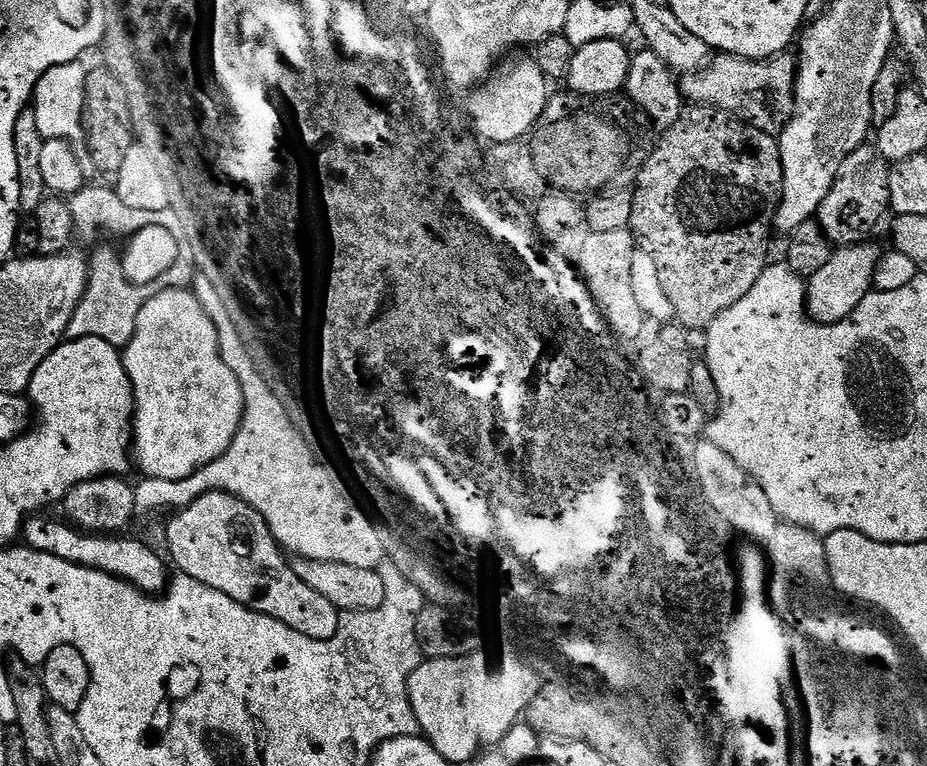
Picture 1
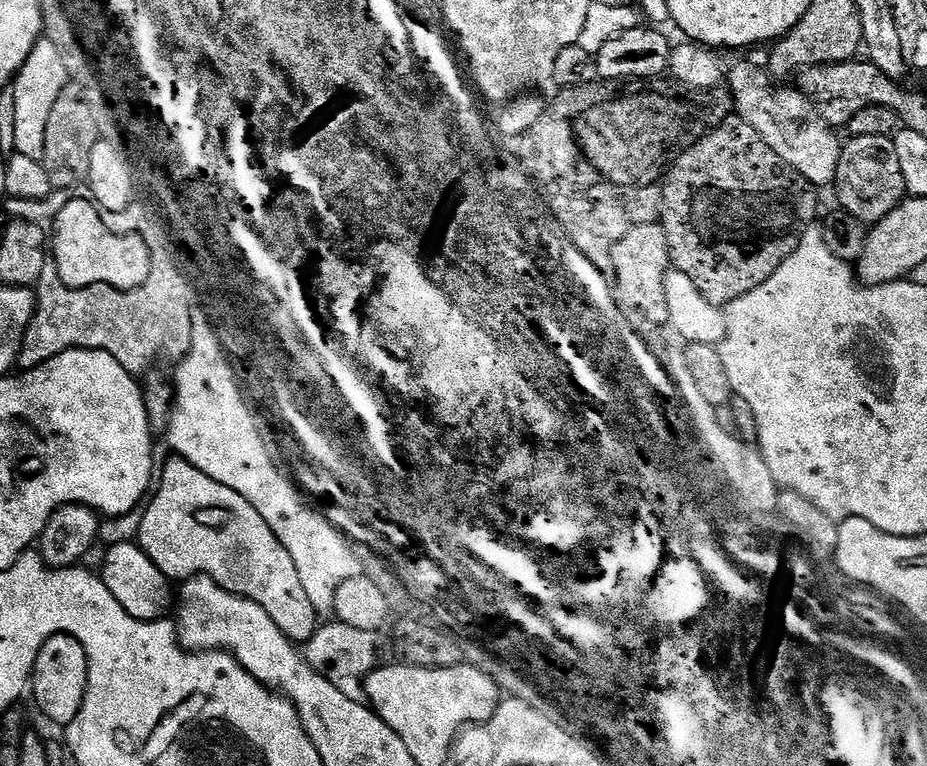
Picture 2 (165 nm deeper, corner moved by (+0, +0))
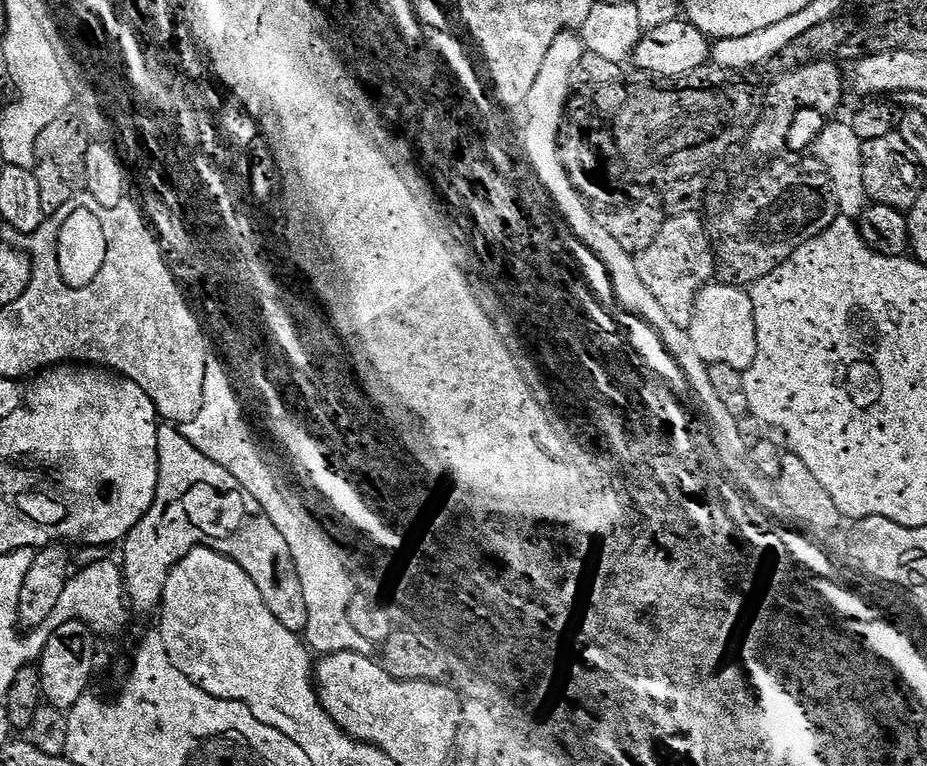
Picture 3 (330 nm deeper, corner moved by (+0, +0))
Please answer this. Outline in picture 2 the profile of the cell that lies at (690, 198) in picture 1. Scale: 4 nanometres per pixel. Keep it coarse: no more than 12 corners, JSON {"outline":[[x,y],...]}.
{"outline":[[739,118],[667,169],[675,271],[726,306],[817,223],[816,187]]}

